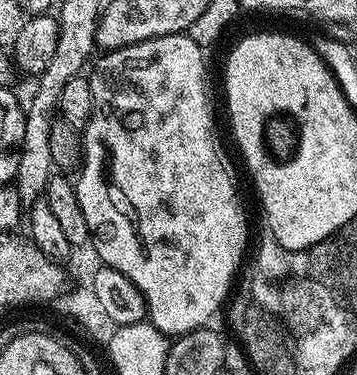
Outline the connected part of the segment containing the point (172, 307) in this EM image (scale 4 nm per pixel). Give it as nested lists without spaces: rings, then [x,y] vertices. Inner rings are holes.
[[[188,34],[157,36],[127,48],[119,48],[117,52],[105,53],[102,58],[106,64],[102,64],[102,68],[94,64],[92,68],[98,76],[95,76],[92,71],[88,76],[92,86],[92,98],[98,96],[98,132],[102,132],[102,140],[106,140],[103,146],[110,144],[108,148],[114,148],[114,179],[112,180],[118,180],[118,184],[113,184],[106,178],[103,178],[99,184],[82,184],[86,192],[98,192],[99,197],[98,224],[94,224],[94,196],[86,196],[86,204],[90,204],[88,230],[92,245],[94,244],[92,248],[103,259],[105,267],[120,270],[120,274],[124,274],[137,286],[142,297],[146,299],[148,320],[170,338],[180,337],[185,332],[191,332],[211,323],[210,319],[217,314],[218,307],[226,300],[226,295],[229,292],[231,295],[232,285],[247,255],[246,212],[242,209],[241,198],[238,197],[239,181],[236,176],[226,176],[226,168],[222,168],[222,158],[218,157],[218,151],[214,149],[214,143],[219,137],[214,132],[214,118],[210,114],[210,106],[206,98],[206,60],[202,57],[202,52],[204,52],[203,45],[192,42]],[[138,140],[178,140],[178,148],[182,148],[178,156],[182,156],[182,160],[178,160],[174,152],[170,152],[170,156],[162,156],[162,152],[158,152],[158,144],[138,144]],[[134,208],[138,208],[138,220],[142,220],[142,236],[146,236],[146,248],[134,248]]]

